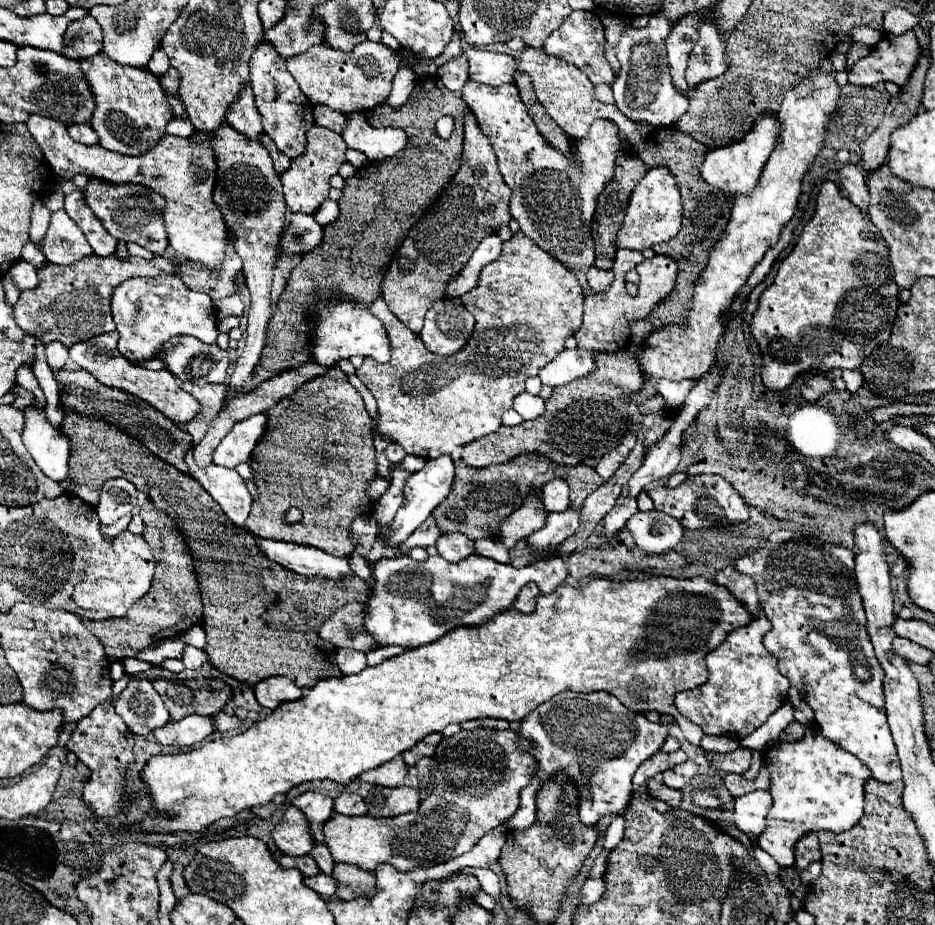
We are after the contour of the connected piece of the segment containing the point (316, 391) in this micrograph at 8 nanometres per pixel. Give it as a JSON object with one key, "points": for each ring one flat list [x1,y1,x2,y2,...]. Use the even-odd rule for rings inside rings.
{"points":[[331,367,325,375,303,383,293,395,281,399,267,411,267,427,257,441,249,459,253,479,257,485,257,497,245,527,255,537,273,537,275,541,291,541,317,547,335,557,347,557,353,551,347,531,353,517,365,511,373,511,373,503,365,499,365,483,377,475,375,445,373,445,373,419,369,417,361,393,347,381,347,375,339,367],[299,507,303,519,295,525,287,525,285,511]]}

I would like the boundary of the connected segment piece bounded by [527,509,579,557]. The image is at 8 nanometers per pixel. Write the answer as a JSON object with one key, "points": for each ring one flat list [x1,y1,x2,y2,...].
{"points":[[567,509,563,513,549,513,545,527,527,537,529,551,533,555,543,557,553,547,561,545,569,535,573,535,577,527,579,527,579,511]]}

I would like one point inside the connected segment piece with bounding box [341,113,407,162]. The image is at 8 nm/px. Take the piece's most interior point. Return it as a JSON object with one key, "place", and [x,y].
{"place":[378,144]}

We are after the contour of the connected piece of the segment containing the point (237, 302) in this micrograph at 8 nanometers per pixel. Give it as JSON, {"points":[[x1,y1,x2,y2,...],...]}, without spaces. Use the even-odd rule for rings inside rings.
{"points":[[237,295,225,297,225,299,221,299,221,301,213,301,213,305,215,305,215,315,217,315,219,319,229,317,229,315,237,315,237,317,241,317,241,315,245,313,243,303,241,303,241,299,239,299]]}

